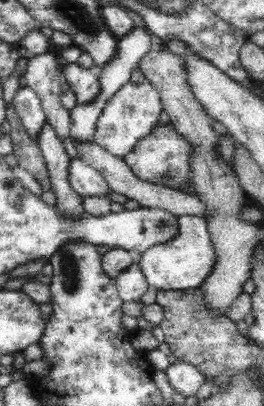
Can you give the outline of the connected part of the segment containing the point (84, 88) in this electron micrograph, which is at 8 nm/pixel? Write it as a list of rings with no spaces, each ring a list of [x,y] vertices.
[[[77,62],[62,64],[62,76],[76,93],[78,103],[90,103],[98,94],[98,69],[80,66]]]

